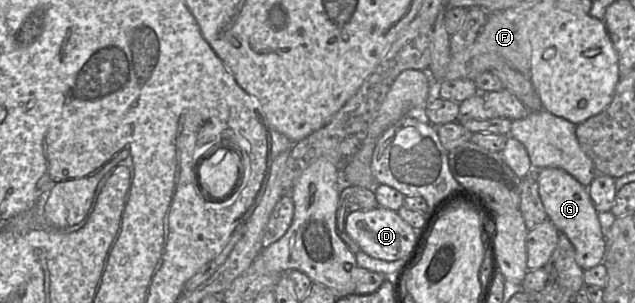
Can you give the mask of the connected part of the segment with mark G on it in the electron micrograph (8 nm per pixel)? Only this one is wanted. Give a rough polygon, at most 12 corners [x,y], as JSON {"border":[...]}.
{"border":[[561,168],[536,173],[550,220],[584,270],[603,263],[605,228],[588,186]]}

